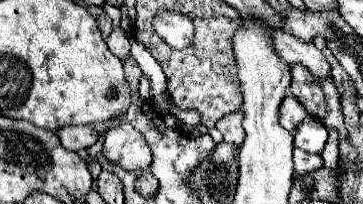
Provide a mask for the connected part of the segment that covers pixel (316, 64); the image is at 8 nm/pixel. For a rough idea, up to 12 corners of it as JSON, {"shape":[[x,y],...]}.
{"shape":[[281,29],[271,31],[277,55],[303,63],[319,77],[329,63],[313,43],[303,43]]}

